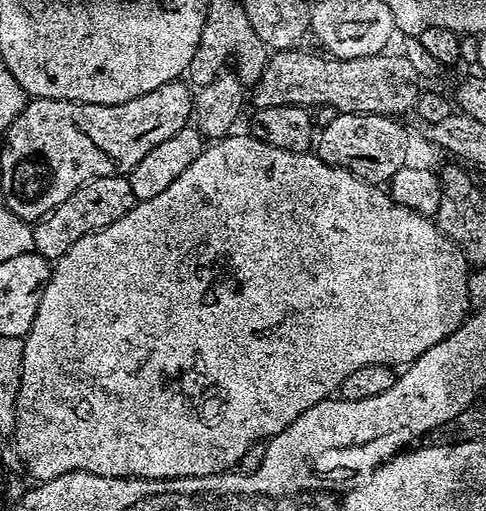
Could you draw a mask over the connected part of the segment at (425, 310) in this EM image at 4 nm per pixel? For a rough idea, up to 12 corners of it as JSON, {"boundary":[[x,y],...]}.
{"boundary":[[251,133],[55,260],[33,480],[223,475],[470,311]]}

